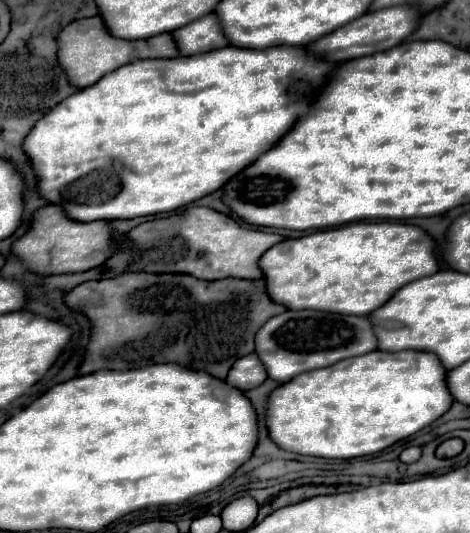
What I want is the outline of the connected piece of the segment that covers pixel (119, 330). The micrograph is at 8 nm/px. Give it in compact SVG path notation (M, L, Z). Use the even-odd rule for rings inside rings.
M124 273L112 279L86 281L64 295L70 309L84 313L92 323L90 345L78 375L96 373L102 369L126 371L154 363L176 363L194 371L208 371L216 379L226 379L232 363L254 351L256 331L286 307L274 303L264 287L264 279L222 279L202 281L192 275L152 275L152 273Z

